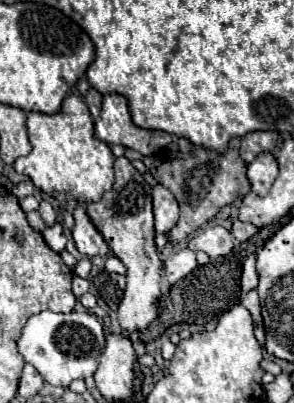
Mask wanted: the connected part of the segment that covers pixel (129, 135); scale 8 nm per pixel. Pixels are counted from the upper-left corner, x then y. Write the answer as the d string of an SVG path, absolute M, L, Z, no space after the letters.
M118 93L104 95L102 111L96 119L96 137L108 145L124 145L142 155L154 155L172 141L172 135L164 131L134 125L128 113L128 99Z

